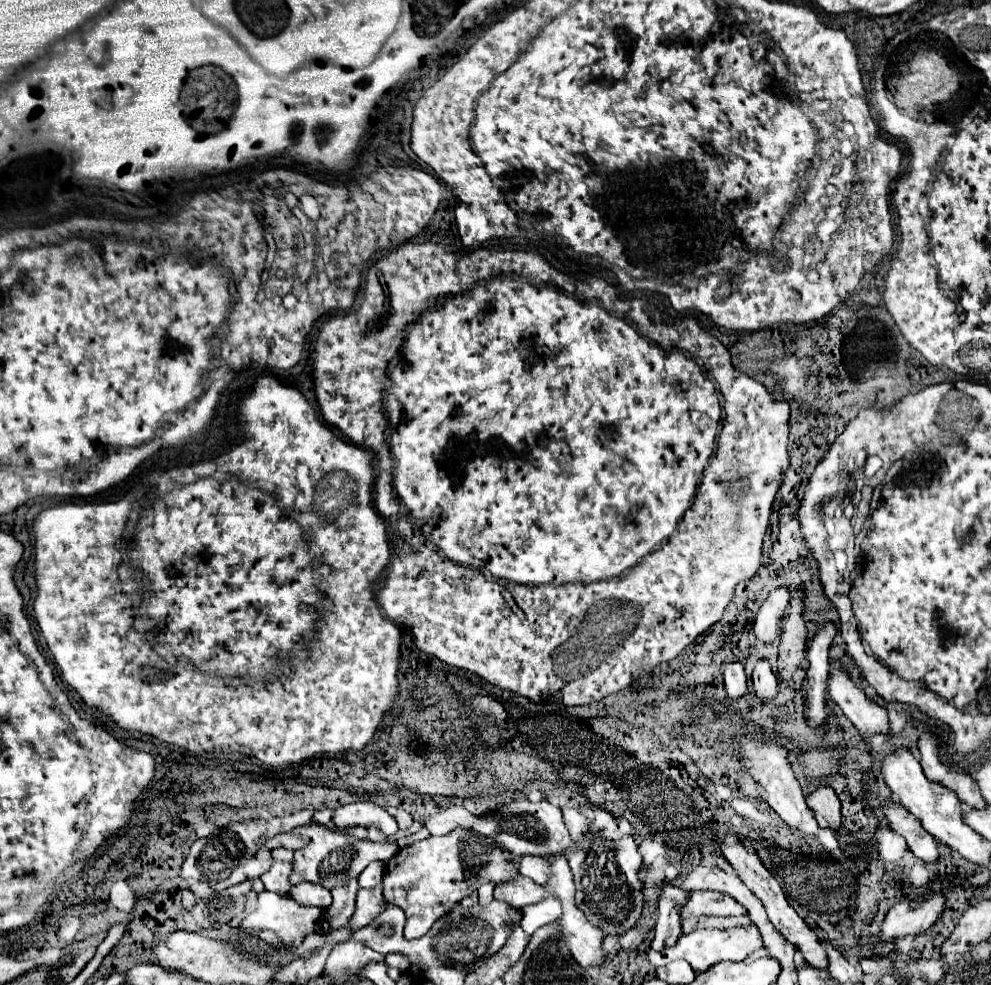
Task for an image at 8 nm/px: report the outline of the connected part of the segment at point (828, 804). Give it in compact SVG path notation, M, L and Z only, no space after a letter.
M819 787L807 797L807 805L815 811L817 823L821 829L839 829L841 827L841 805L839 797L831 787Z

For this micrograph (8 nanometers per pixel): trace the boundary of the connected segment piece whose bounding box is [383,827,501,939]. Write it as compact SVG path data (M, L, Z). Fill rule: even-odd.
M457 827L443 837L429 837L405 849L399 849L399 853L387 863L383 875L383 895L391 905L403 909L407 917L403 933L405 939L423 937L439 917L449 913L463 897L469 897L475 891L475 871L465 869L461 853L471 853L471 863L479 863L479 853L483 853L483 865L487 865L495 857L501 857L501 849L491 837L483 837L477 831Z

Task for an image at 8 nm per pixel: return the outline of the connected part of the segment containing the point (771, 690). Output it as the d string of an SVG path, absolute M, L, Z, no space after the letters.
M765 659L757 661L757 667L755 667L751 679L753 679L751 693L761 703L767 703L777 695L777 677L775 677L775 673L771 671L771 667L769 667L769 663Z

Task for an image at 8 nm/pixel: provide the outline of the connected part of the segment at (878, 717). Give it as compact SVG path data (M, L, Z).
M831 663L827 691L829 697L841 707L845 717L857 727L863 741L869 741L875 735L891 737L887 711L865 697L863 689L841 669L841 663Z

